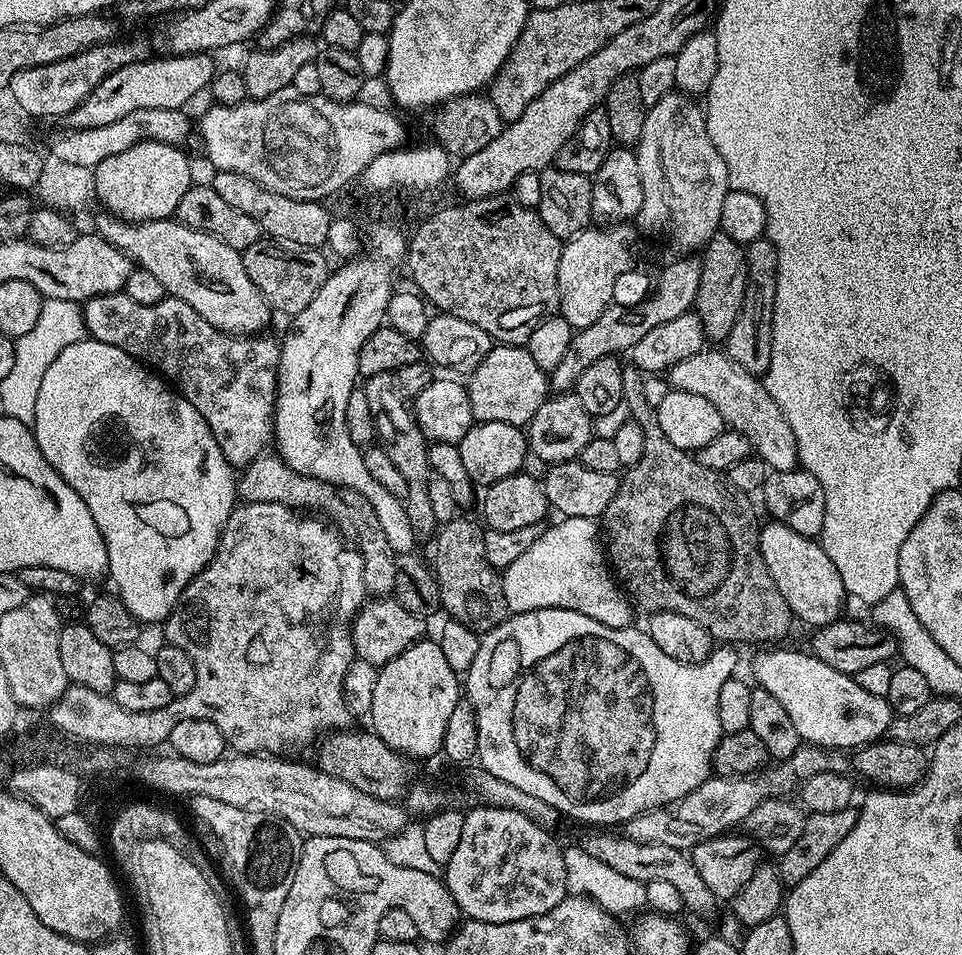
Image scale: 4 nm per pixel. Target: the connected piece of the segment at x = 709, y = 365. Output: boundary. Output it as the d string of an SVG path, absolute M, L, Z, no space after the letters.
M705 350L690 358L682 358L682 362L668 369L666 379L675 391L698 394L706 398L706 402L711 402L718 414L722 414L725 425L731 431L745 436L752 443L753 453L761 458L771 471L797 471L800 458L798 446L794 442L794 430L790 430L790 422L786 422L782 410L778 410L778 402L770 398L763 379L730 359L727 351Z

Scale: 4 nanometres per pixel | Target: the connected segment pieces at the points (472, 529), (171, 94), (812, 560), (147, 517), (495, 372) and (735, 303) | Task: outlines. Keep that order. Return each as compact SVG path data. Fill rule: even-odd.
M457 514L441 527L444 529L436 536L434 571L440 591L440 608L448 611L451 619L462 622L462 626L470 626L470 630L483 634L498 627L510 613L502 590L501 573L486 562L485 525L476 520Z
M193 52L190 56L157 55L157 60L145 58L120 67L108 75L75 109L66 122L71 129L93 129L108 126L131 111L144 109L183 109L188 100L211 85L218 65L211 55Z
M768 522L760 530L760 553L766 562L766 570L770 570L770 578L774 578L774 586L778 586L778 594L786 598L786 606L790 606L799 623L801 620L817 629L841 619L843 612L840 611L846 601L842 578L834 562L826 558L824 547L813 537L798 534L785 524Z
M85 338L74 342L74 346L66 346L66 350L62 350L62 354L50 362L50 367L42 378L42 386L38 386L38 407L34 410L34 422L30 427L36 436L38 450L42 450L42 458L46 458L46 462L50 462L50 466L54 466L54 470L58 470L58 474L62 474L64 481L76 491L78 498L90 506L90 514L94 514L94 522L98 522L98 530L106 542L107 575L112 576L116 583L115 595L120 597L126 610L130 610L130 614L134 614L145 625L159 625L167 620L188 583L214 558L222 530L238 502L237 477L233 465L229 464L226 454L222 454L218 438L210 434L206 418L202 418L202 414L198 414L198 410L194 410L194 406L190 406L188 399L181 396L171 383L161 379L151 367L126 354L126 350L118 350L118 346Z
M494 346L486 358L477 368L471 369L466 387L470 394L470 406L472 407L472 418L476 422L506 422L517 426L526 426L538 414L538 406L548 399L550 395L550 376L530 358L527 347L524 346Z
M719 230L708 239L708 243L702 249L702 255L699 257L702 278L698 278L698 298L694 311L702 322L704 335L709 341L727 341L730 330L734 330L738 310L742 310L748 281L744 249L745 245L734 242L734 238Z

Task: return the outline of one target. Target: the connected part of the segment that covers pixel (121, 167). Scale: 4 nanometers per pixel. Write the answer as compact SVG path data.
M142 140L138 146L130 150L122 150L122 154L114 154L98 162L95 173L95 197L104 203L103 207L114 216L133 222L138 220L166 220L175 217L178 202L182 202L182 194L190 190L194 183L192 164L188 161L185 149L179 144L163 144L153 140Z

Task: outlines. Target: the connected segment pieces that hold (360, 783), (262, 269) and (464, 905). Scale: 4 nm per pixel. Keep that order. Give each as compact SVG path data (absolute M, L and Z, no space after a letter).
M337 730L327 733L315 749L317 750L316 760L314 759L315 767L322 769L326 774L342 778L342 782L350 782L350 786L368 792L379 800L399 801L414 783L413 761L404 753L395 752L371 730L352 731Z
M262 238L254 242L254 246L243 249L242 255L246 274L250 274L250 282L258 286L273 313L280 315L281 312L285 318L297 316L299 312L306 310L314 294L322 290L326 278L330 275L329 257L321 249L298 246L294 242Z
M475 806L464 812L462 838L454 850L454 858L442 872L442 879L447 884L454 902L458 902L461 913L469 920L482 922L518 922L546 914L558 906L569 895L568 871L564 861L564 848L556 845L549 829L543 824L535 824L526 814L509 808Z

